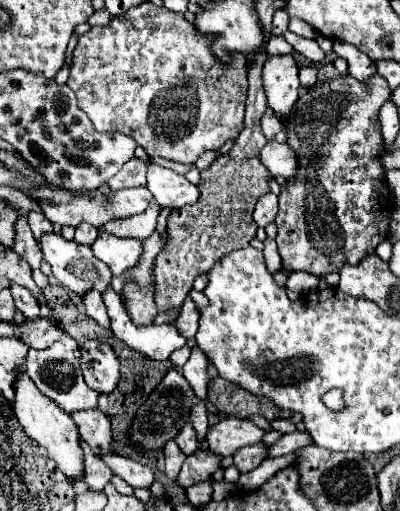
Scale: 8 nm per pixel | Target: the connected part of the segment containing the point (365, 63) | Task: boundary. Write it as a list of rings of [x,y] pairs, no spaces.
[[[335,41],[333,49],[335,49],[335,53],[339,57],[347,59],[347,63],[349,63],[349,75],[355,77],[357,81],[367,81],[369,77],[373,77],[377,73],[375,61],[371,61],[369,57],[365,57],[365,53],[361,53],[359,49],[353,49],[353,45]]]

